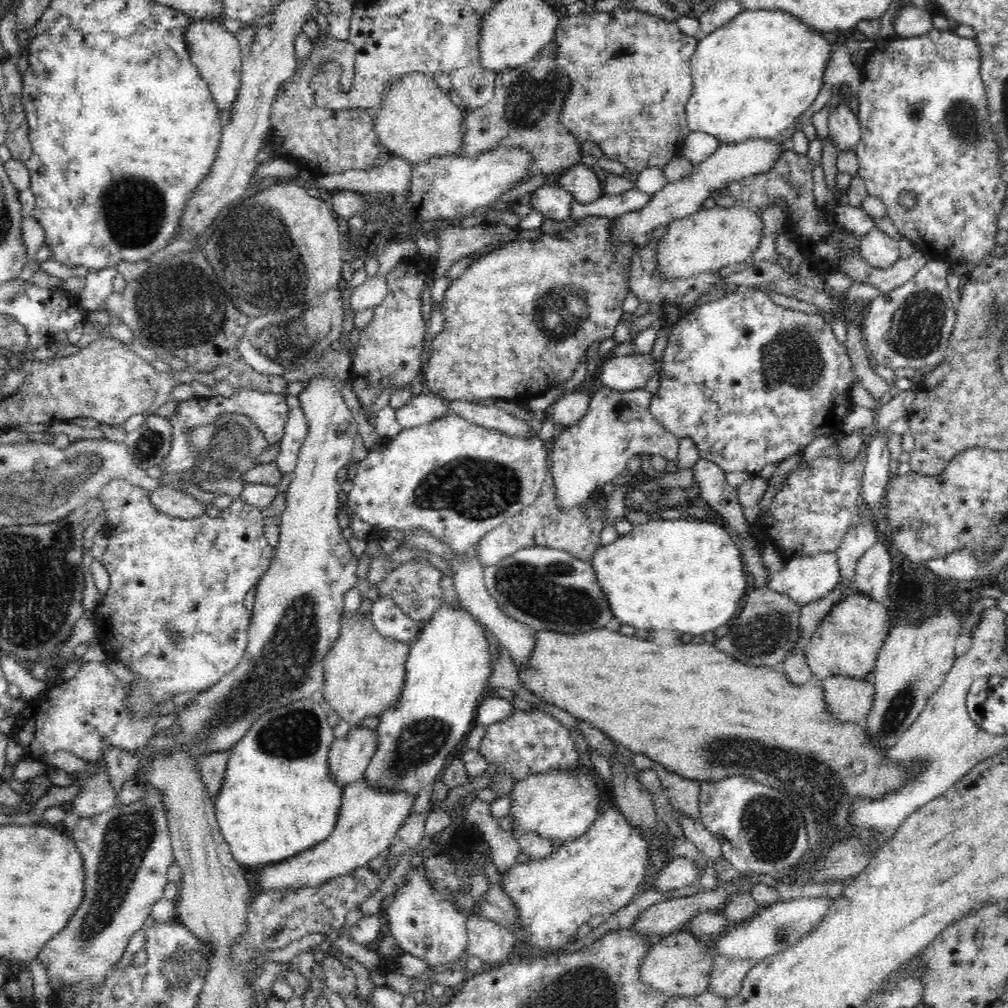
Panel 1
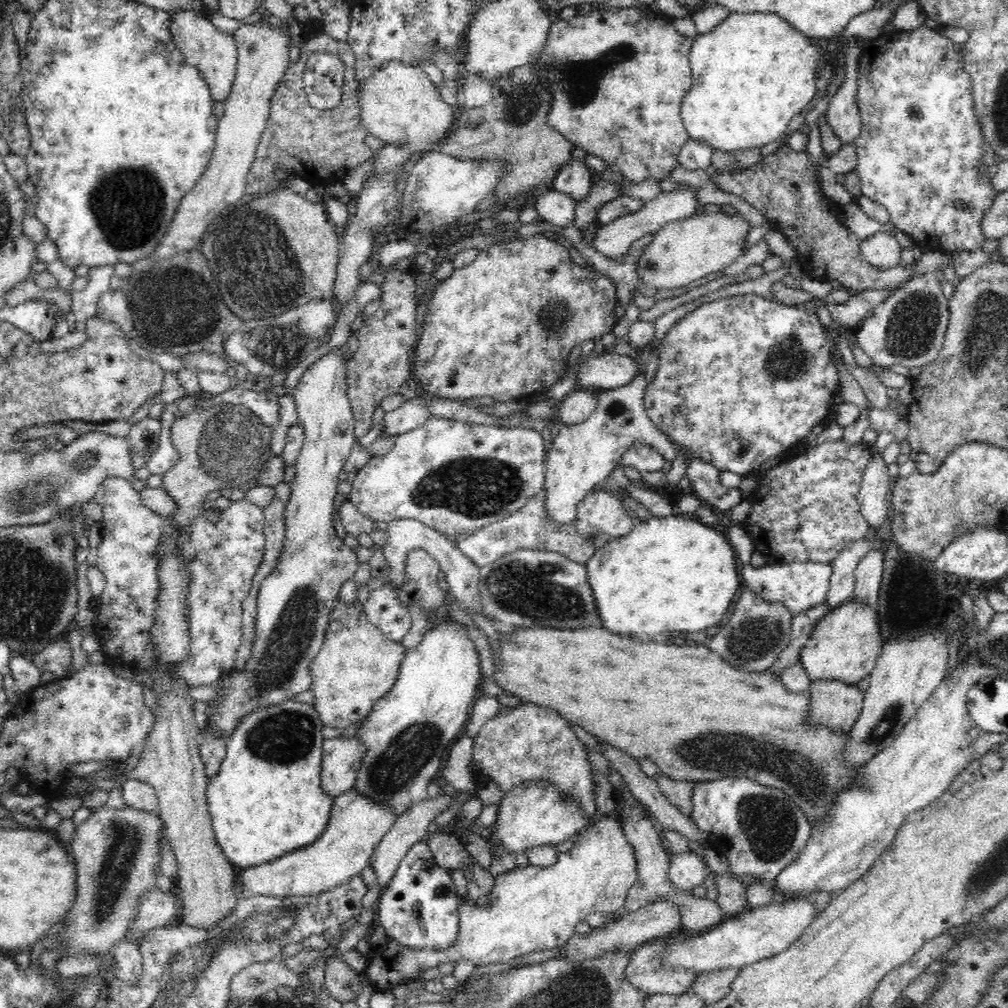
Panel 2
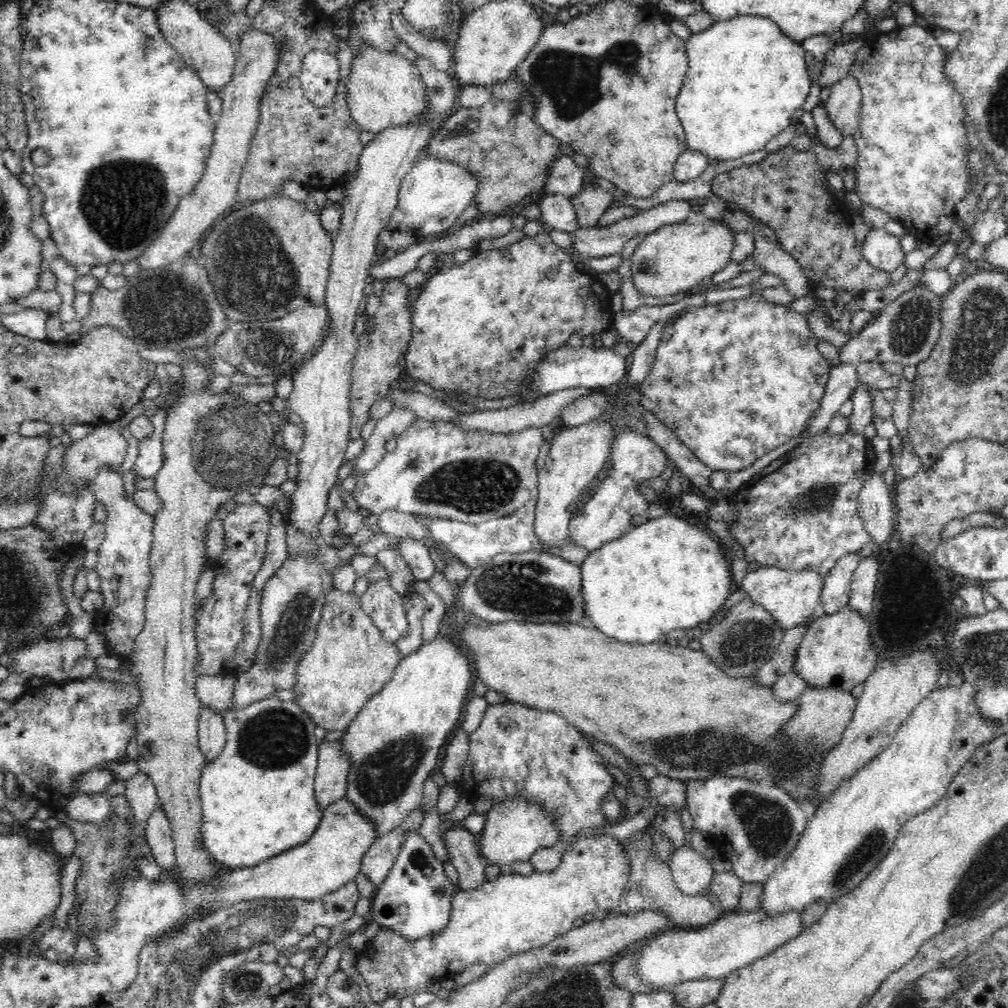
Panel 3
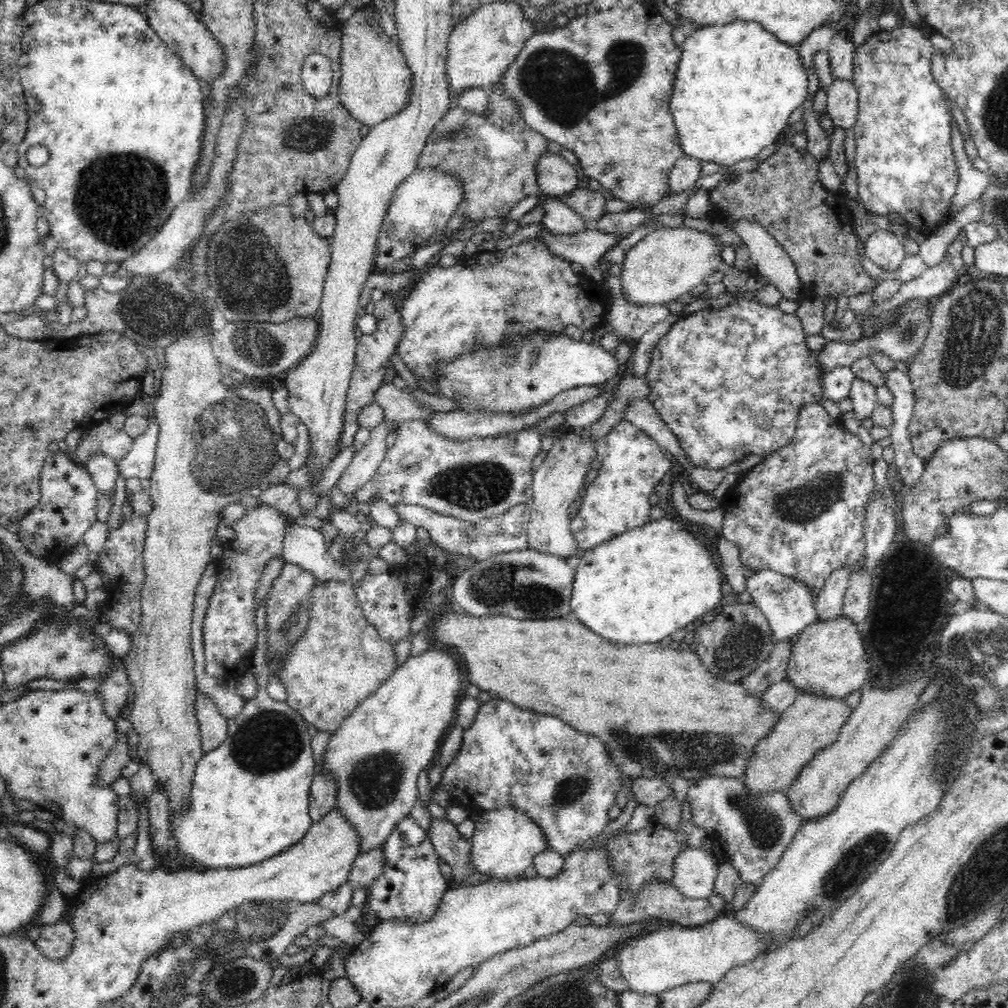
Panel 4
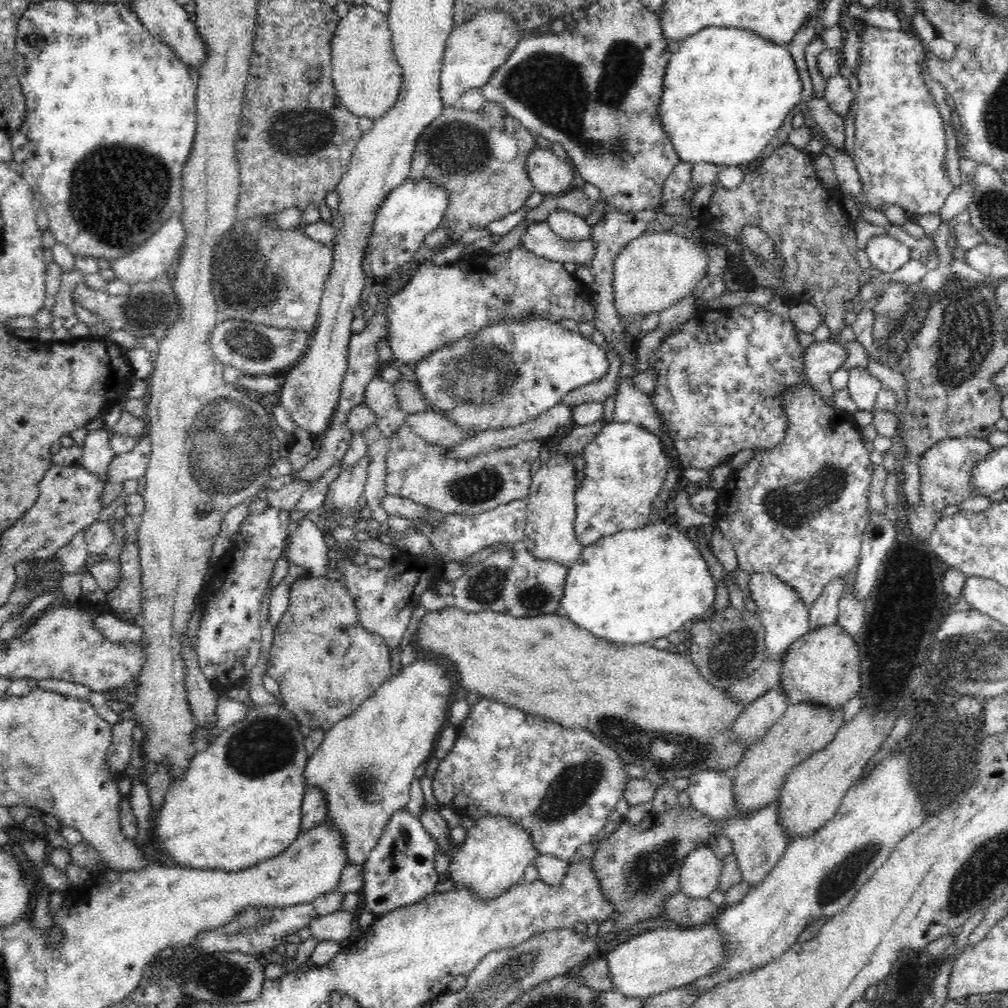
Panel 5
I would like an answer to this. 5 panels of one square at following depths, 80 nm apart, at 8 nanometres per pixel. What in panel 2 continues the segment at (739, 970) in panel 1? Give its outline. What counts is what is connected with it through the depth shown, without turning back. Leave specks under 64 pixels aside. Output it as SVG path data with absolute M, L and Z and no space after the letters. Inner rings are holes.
M722 968L698 974L691 984L691 992L704 1004L717 1003L729 993L731 982L741 968Z

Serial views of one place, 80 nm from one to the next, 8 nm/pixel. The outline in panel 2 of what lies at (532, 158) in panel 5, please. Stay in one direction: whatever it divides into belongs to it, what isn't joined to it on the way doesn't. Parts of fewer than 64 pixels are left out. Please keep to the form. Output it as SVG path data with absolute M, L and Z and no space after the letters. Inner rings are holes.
M572 158L557 170L552 189L564 192L574 201L580 202L590 194L593 186L591 180L590 169L585 163Z

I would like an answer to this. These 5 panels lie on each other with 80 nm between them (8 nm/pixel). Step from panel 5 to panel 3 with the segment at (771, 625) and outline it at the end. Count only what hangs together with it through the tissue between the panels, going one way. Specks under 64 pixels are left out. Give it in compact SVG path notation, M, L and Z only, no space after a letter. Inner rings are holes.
M776 566L754 567L746 573L740 588L747 596L763 606L777 620L782 630L790 630L802 622L812 621L814 612L820 609L820 597L823 589L821 576L813 570L782 570Z

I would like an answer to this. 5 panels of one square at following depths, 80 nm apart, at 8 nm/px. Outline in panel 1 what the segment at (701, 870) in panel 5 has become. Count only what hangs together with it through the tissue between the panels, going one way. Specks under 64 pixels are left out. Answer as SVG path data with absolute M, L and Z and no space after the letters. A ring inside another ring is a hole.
M674 857L667 862L655 877L652 886L662 892L666 890L678 890L684 886L694 885L700 878L700 871L694 859L688 857Z

